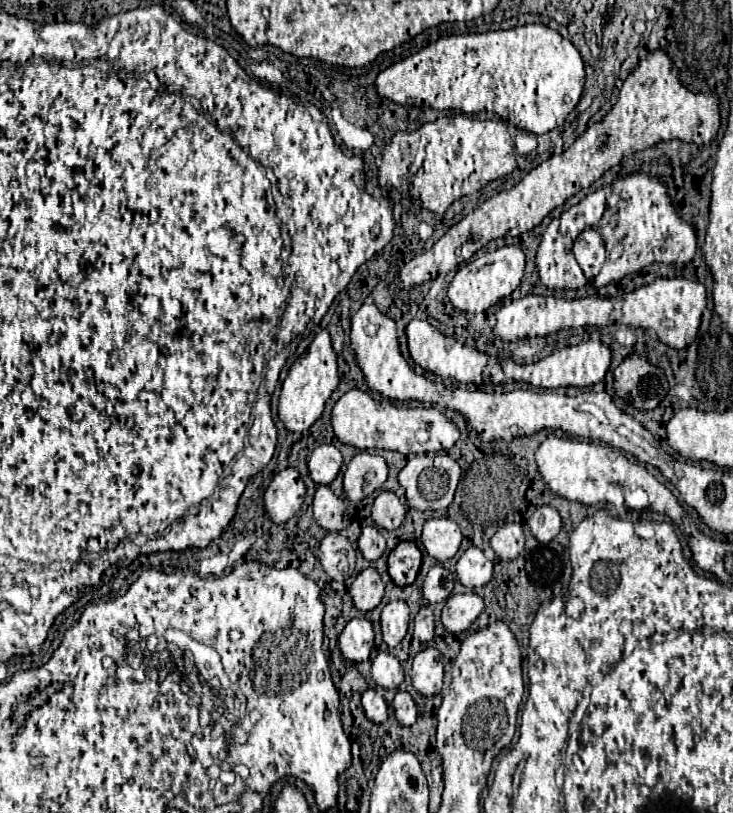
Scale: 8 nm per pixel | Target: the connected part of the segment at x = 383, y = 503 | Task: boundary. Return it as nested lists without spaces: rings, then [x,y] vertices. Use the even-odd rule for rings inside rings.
[[[381,492],[375,498],[371,516],[379,528],[395,530],[401,526],[403,518],[405,518],[405,506],[401,504],[401,500],[393,492]]]

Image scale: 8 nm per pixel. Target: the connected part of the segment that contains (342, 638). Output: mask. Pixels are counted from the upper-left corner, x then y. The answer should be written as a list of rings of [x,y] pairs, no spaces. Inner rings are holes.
[[[353,618],[339,634],[339,650],[347,662],[369,660],[373,648],[373,628],[365,618]]]

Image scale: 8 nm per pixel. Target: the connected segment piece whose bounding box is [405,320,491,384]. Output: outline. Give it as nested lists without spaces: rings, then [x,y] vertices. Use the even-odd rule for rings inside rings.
[[[411,320],[405,328],[407,346],[413,362],[421,366],[425,372],[431,372],[441,378],[451,378],[465,384],[481,384],[485,376],[491,372],[489,356],[473,348],[459,344],[455,338],[443,336],[437,328],[433,328],[427,320]]]

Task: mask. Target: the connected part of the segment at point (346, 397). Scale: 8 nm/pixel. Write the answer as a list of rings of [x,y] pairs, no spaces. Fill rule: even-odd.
[[[349,390],[345,392],[331,412],[331,426],[339,442],[355,446],[359,450],[383,448],[395,450],[401,454],[429,454],[439,450],[449,450],[459,440],[457,426],[435,408],[403,408],[389,402],[377,404],[367,392]],[[375,432],[381,432],[381,438],[375,438]]]

